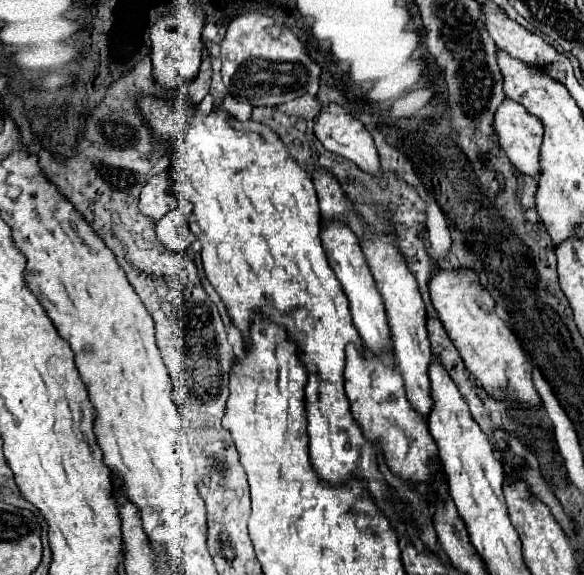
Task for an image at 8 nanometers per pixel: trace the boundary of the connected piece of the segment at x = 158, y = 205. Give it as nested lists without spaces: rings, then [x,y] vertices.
[[[170,168],[152,176],[140,194],[140,210],[144,216],[158,220],[176,206],[176,198],[170,194]]]

